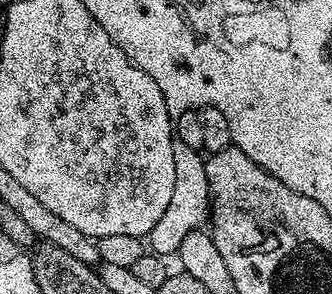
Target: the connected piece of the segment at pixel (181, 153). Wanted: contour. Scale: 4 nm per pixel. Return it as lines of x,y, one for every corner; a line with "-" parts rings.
176,137
173,142
173,164
176,181
173,182
173,193
168,209
147,237
150,251
164,258
172,257
179,251
182,239
191,232
198,231
210,217
210,199
208,179
205,177
206,159
202,153
186,145

